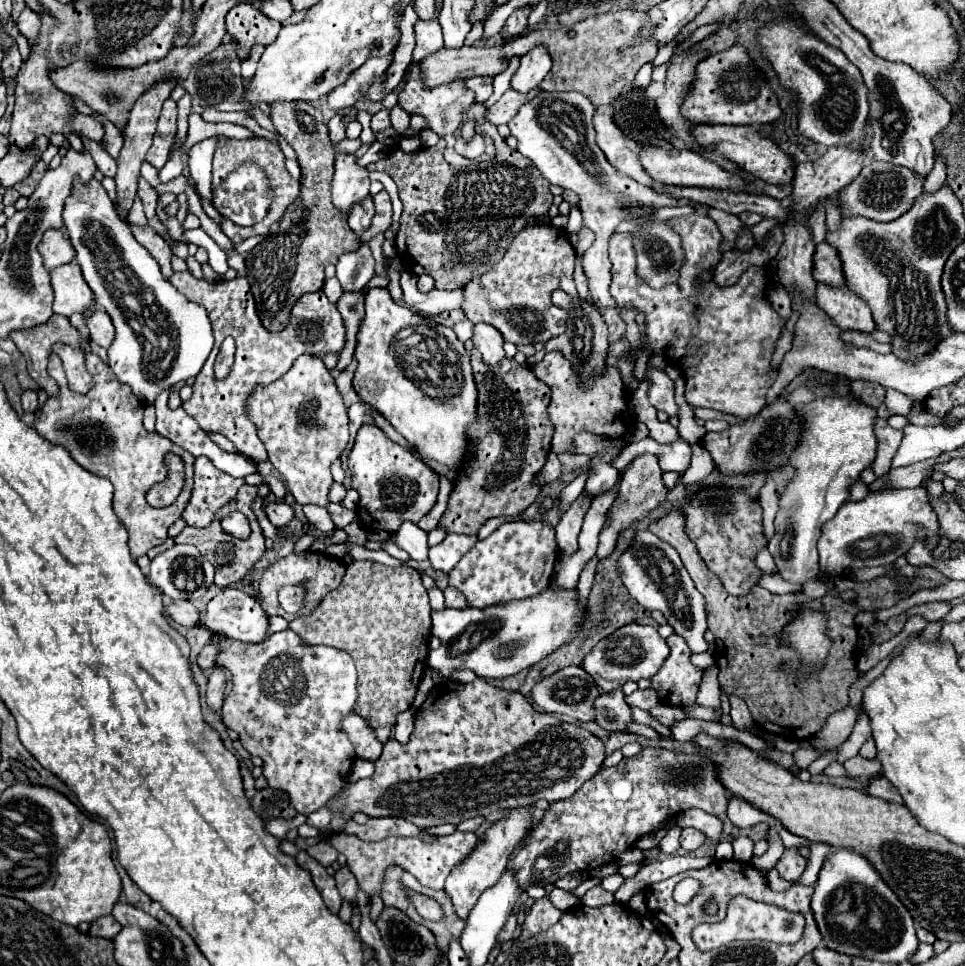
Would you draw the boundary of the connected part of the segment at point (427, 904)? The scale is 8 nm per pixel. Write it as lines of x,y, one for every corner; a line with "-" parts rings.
408,892
410,894
410,900
412,904
416,906
416,910
420,912
420,916
428,918
428,920
440,920
442,918
442,908
436,900
432,898
426,898
422,894
416,894
416,892

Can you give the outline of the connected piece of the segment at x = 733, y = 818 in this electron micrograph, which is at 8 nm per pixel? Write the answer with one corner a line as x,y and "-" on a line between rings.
728,792
728,810
726,810
726,816
730,818
730,822
738,828
748,828
748,826
754,826
758,822
766,822
770,824
772,828
780,828
780,822
776,822
774,818
770,818
768,814
756,810
754,806
750,806
746,800
742,798
736,798

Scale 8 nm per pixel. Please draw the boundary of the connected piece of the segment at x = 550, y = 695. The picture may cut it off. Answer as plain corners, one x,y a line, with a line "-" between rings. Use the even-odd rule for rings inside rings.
568,666
564,670
558,670
558,672
542,678
540,682
536,682
532,688
532,700
544,712
566,714
578,722
592,722
594,720
594,706
592,704
598,696
600,696
600,690
598,690
596,682
582,666

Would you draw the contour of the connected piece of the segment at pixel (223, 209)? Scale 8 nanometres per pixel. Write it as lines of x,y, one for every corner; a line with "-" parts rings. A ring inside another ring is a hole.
246,160
238,170
230,172
228,178
212,188
212,206
236,226
254,226
256,222
264,220
268,208
272,204
272,186
268,182
266,172
252,160

